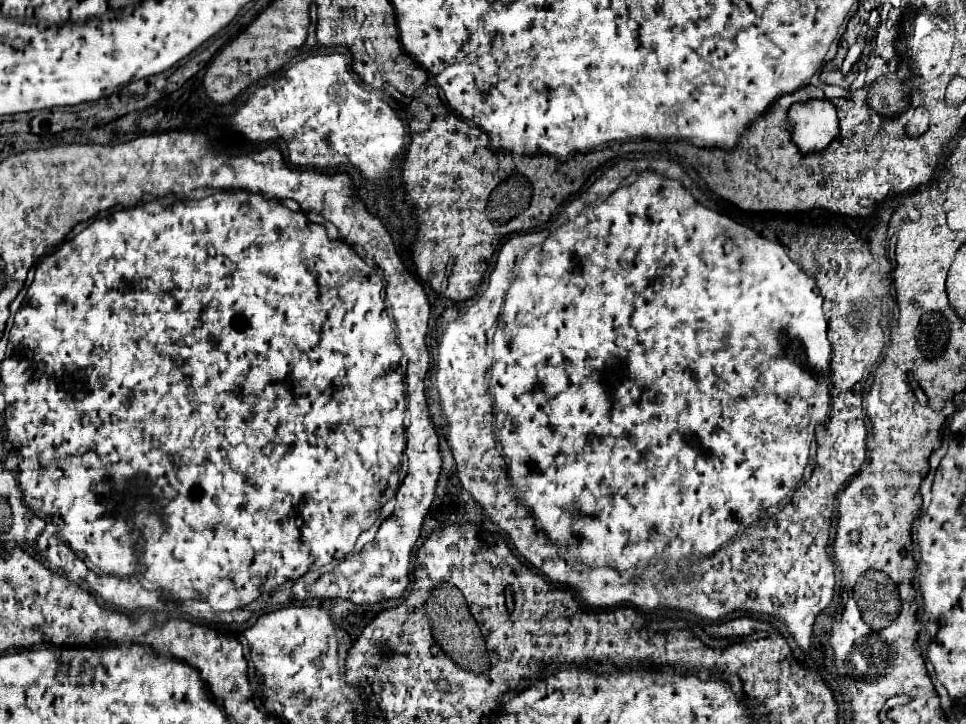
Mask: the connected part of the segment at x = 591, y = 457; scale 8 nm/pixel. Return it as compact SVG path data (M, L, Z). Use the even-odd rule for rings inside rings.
M641 172L641 174L639 174L639 176L637 176L637 180L635 180L635 182L634 182L634 181L633 181L633 180L631 180L631 183L629 183L629 184L628 184L628 185L629 185L629 186L628 186L628 185L625 185L625 186L623 186L623 188L619 188L619 190L615 190L615 192L609 192L609 194L607 194L607 196L605 196L605 192L599 192L599 198L597 198L597 194L593 194L593 192L591 192L591 188L595 188L595 186L597 186L597 184L595 184L595 182L594 182L594 183L593 183L593 184L592 184L592 185L591 185L591 186L590 186L590 187L589 187L589 188L588 188L588 189L586 189L586 190L585 190L585 191L583 191L583 192L582 192L582 193L581 193L581 194L580 194L580 195L579 195L579 196L578 196L578 198L575 198L575 199L573 199L573 200L571 200L571 201L570 201L570 202L569 202L569 203L568 203L568 204L567 204L567 205L566 205L566 206L565 206L565 207L564 207L564 208L563 208L563 209L562 209L562 210L561 210L561 211L560 211L560 213L559 213L559 215L558 215L558 217L557 217L557 218L556 218L556 219L555 219L555 222L554 222L554 223L553 223L553 224L551 224L551 225L550 225L550 226L549 226L549 227L547 227L547 228L545 228L545 229L542 229L542 230L539 230L539 231L532 231L532 232L543 232L543 238L541 238L541 240L539 240L539 236L537 236L537 244L533 244L533 246L531 246L531 250L529 250L529 252L527 252L527 254L525 254L525 256L523 256L523 258L517 258L517 262L515 262L515 278L513 278L513 282L511 282L511 286L509 286L509 278L505 278L505 280L501 280L501 282L503 282L503 284L501 284L501 286L493 286L493 284L491 284L491 282L489 282L489 284L487 284L487 288L485 288L485 292L483 292L483 294L481 294L481 296L479 296L479 300L477 300L477 302L475 302L475 304L473 304L473 306L471 306L471 308L469 308L469 310L467 310L467 312L465 312L465 314L462 314L462 315L461 315L461 316L459 316L459 318L457 318L457 320L453 320L453 322L449 322L449 324L447 324L447 328L445 328L445 332L443 332L443 336L441 336L441 342L439 342L439 364L437 364L437 378L435 378L435 380L437 380L437 390L439 390L439 400L441 400L441 408L443 408L443 414L445 414L445 420L447 420L447 440L449 440L449 448L451 448L451 452L453 452L453 458L455 458L455 464L457 464L457 472L455 472L455 476L457 476L457 480L459 480L459 486L461 486L461 488L463 488L463 490L467 490L467 492L469 492L469 494L471 494L471 496L473 496L473 500L475 500L475 502L477 502L477 504L479 504L479 508L481 508L481 512L483 512L483 516L487 516L487 518L489 518L489 520L491 520L491 522L493 522L493 524L495 524L495 526L499 526L499 528L501 528L501 530L505 530L505 532L507 532L507 534L509 534L509 536L510 536L510 538L511 538L511 539L512 539L512 542L514 542L514 543L513 543L513 544L514 544L514 546L515 546L515 549L517 549L517 551L518 551L518 552L519 552L519 554L520 554L520 555L522 555L522 556L523 556L523 557L524 557L524 558L526 558L526 559L528 559L528 556L529 556L529 562L531 562L531 564L539 564L539 570L541 570L541 572L545 572L545 576L547 576L547 578L551 578L551 580L553 580L553 582L559 582L559 584L567 584L567 586L573 586L573 588L577 588L577 592L579 592L579 596L581 596L581 598L583 598L583 602L585 602L585 604L587 604L587 606L593 606L593 608L599 608L599 606L615 606L615 604L621 604L621 602L633 602L633 604L635 604L635 606L653 606L653 602L655 602L655 604L657 604L657 600L655 600L655 596L661 596L661 608L679 608L679 610L687 610L687 612L691 612L691 614L697 614L697 616L701 616L701 618L707 618L707 620L717 620L717 618L723 618L723 616L727 616L727 614L731 614L731 612L737 612L737 610L743 610L743 612L751 612L751 614L771 614L771 616L775 616L775 618L777 618L777 620L781 620L781 622L783 622L783 624L785 624L785 626L787 626L787 632L789 632L789 634L791 634L791 636L793 636L793 638L795 638L795 642L797 642L797 646L799 646L799 648L801 648L801 650L803 650L803 652L807 652L807 650L809 650L809 642L811 642L811 632L813 632L813 622L815 622L815 618L817 618L817 614L819 614L819 612L821 612L821 610L823 610L823 608L825 608L825 606L827 606L827 604L829 604L829 602L831 602L831 598L833 598L833 588L835 588L835 566L833 566L833 562L831 562L831 558L829 558L829 556L827 556L827 542L829 542L829 530L831 530L831 520L833 520L833 500L827 500L827 498L833 498L833 496L835 496L835 494L837 494L837 492L839 492L839 490L841 490L841 486L843 486L843 484L845 484L845 482L847 482L847 480L849 480L849 476L853 476L853 474L855 474L855 472L857 472L857 470L859 470L859 468L861 468L861 464L863 464L863 460L865 460L865 436L867 436L867 430L865 430L865 422L863 422L863 410L861 410L861 388L863 388L863 386L865 386L865 380L867 380L867 376L869 376L869 372L871 372L871 368L873 368L873 364L875 364L875 362L877 362L877 360L879 360L879 357L880 357L880 356L881 356L881 350L883 350L883 344L885 344L885 340L883 340L883 330L881 330L881 326L879 326L879 320L881 320L881 296L883 296L883 294L881 294L881 292L883 292L883 287L882 287L882 281L881 281L881 274L879 274L879 268L877 268L877 262L875 262L875 260L873 260L873 256L872 256L872 254L871 254L871 252L870 252L870 250L869 250L869 245L868 245L868 243L867 243L867 242L866 242L866 241L865 241L865 240L863 240L863 239L862 239L862 238L860 238L860 236L859 236L859 235L857 235L857 234L856 234L856 233L855 233L855 232L854 232L854 231L853 231L853 230L851 230L851 228L847 228L847 226L845 226L845 224L839 224L839 222L827 222L827 224L819 224L819 226L811 226L811 224L807 224L807 226L801 226L801 230L797 230L797 234L795 234L795 244L791 244L791 248L789 248L789 256L791 256L791 258L793 258L793 260L795 260L795 262L797 262L797 264L795 264L795 262L793 262L793 260L791 260L791 258L789 258L789 256L787 256L787 252L785 252L785 250L783 250L783 246L781 246L781 244L779 244L779 242L769 242L769 240L767 240L767 238L763 238L763 236L759 236L759 234L757 234L757 232L753 232L753 230L751 230L751 228L749 228L749 226L745 226L745 224L739 224L739 222L735 222L735 220L731 220L731 218L729 218L729 216L723 216L723 214L719 214L719 212L715 212L715 210L709 210L709 208L705 208L705 206L703 206L703 204L699 204L699 202L697 202L697 200L695 200L695 198L693 198L693 196L691 196L691 194L687 194L687 190L685 190L685 188L683 188L683 184L681 184L681 182L677 182L677 180L671 180L671 178L665 178L665 176L661 176L661 174L651 174L651 172ZM825 420L827 420L827 424L825 424L825 428L821 428L821 430L819 430L819 432L817 432L817 468L819 468L819 470L813 470L813 474L811 474L811 478L809 478L809 480L807 480L807 482L805 482L805 484L803 484L803 486L801 486L801 488L799 488L799 492L795 492L795 494L793 494L793 496L791 496L791 502L789 502L789 506L787 506L787 508L789 508L789 510L787 510L787 512L785 512L785 510L781 510L781 512L779 512L779 514L775 514L775 516L773 516L773 518L769 518L769 520L767 520L767 524L765 524L765 528L763 528L763 530L761 530L761 539L760 539L760 540L758 540L758 541L757 541L757 543L756 543L756 544L755 544L755 540L749 540L749 536L747 536L747 544L745 544L745 540L743 540L743 542L741 542L741 546L743 546L743 548L741 548L741 550L745 550L745 546L747 546L747 548L749 548L749 546L754 546L754 547L753 547L753 548L752 548L752 550L745 550L745 552L741 552L741 550L739 550L739 544L737 544L737 542L731 542L731 540L733 540L733 538L735 538L735 536L737 536L737 534L741 534L741 530L743 530L743 526L749 526L749 524L751 524L751 522L755 522L755 520L757 520L757 518L759 518L759 516L763 516L763 514L765 514L765 512L767 512L767 510L769 510L769 508L773 508L773 506L779 506L779 504L781 504L781 502L783 502L783 500L785 500L785 498L787 498L787 496L789 496L789 494L791 494L791 492L793 492L793 490L795 490L795 488L797 488L797 484L799 484L799 482L801 482L801 478L803 478L803 470L805 470L805 466L807 466L807 462L809 462L809 456L811 456L811 442L813 442L813 440L815 440L815 430L817 430L817 428L819 428L819 426L823 426L823 422L825 422ZM545 535L546 535L546 536L547 536L547 538L548 538L548 539L549 539L549 540L550 540L550 541L553 541L553 542L555 542L555 544L559 544L559 546L561 546L561 548L562 548L562 549L564 549L564 550L566 550L566 551L567 551L567 552L568 552L568 553L569 553L569 554L570 554L570 556L569 556L569 554L565 554L565 552L563 552L563 550L561 550L561 554L559 554L559 548L557 548L557 546L553 546L553 544L551 544L551 542L549 542L549 540L547 540L547 538L545 538ZM601 566L607 566L607 568L615 568L615 570L589 570L589 568L601 568Z

